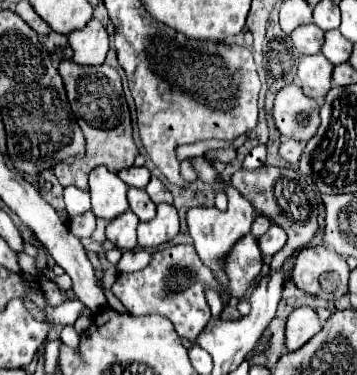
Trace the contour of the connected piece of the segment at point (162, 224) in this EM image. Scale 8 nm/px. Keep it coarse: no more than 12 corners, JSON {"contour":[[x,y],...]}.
{"contour":[[158,205],[152,221],[138,225],[140,247],[160,247],[178,235],[174,205]]}

